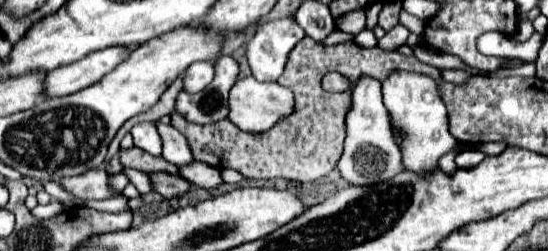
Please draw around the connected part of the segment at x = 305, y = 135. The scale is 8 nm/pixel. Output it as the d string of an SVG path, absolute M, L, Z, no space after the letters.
M304 38L290 52L284 74L278 78L282 86L288 86L296 94L296 110L286 120L278 122L272 130L250 134L238 130L238 126L230 124L230 120L220 120L214 124L192 124L184 120L178 112L172 112L172 126L182 132L194 152L194 158L206 162L214 168L234 168L244 178L260 180L260 178L286 178L294 182L314 182L326 174L330 174L340 156L342 144L346 138L346 106L350 104L350 92L346 94L328 94L320 88L320 80L328 70L336 70L346 74L352 84L358 82L360 76L368 74L376 80L384 80L392 70L410 70L420 74L438 76L438 70L422 64L416 56L404 56L400 52L386 52L378 46L362 48L354 42L322 46L310 38Z

